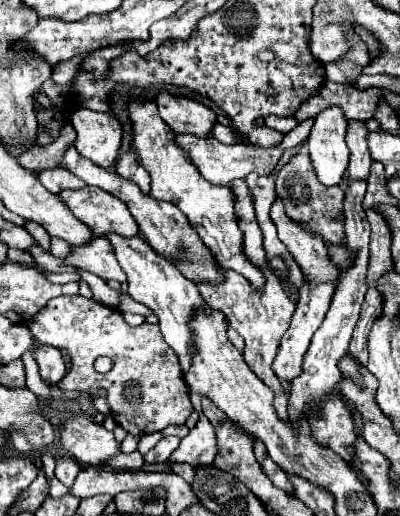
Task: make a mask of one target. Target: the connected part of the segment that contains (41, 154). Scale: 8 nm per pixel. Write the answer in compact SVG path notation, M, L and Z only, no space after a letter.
M65 122L61 136L53 144L37 146L24 152L18 158L19 164L29 171L37 172L63 168L62 157L65 154L65 146L71 146L73 142L75 142L75 130L69 122Z

